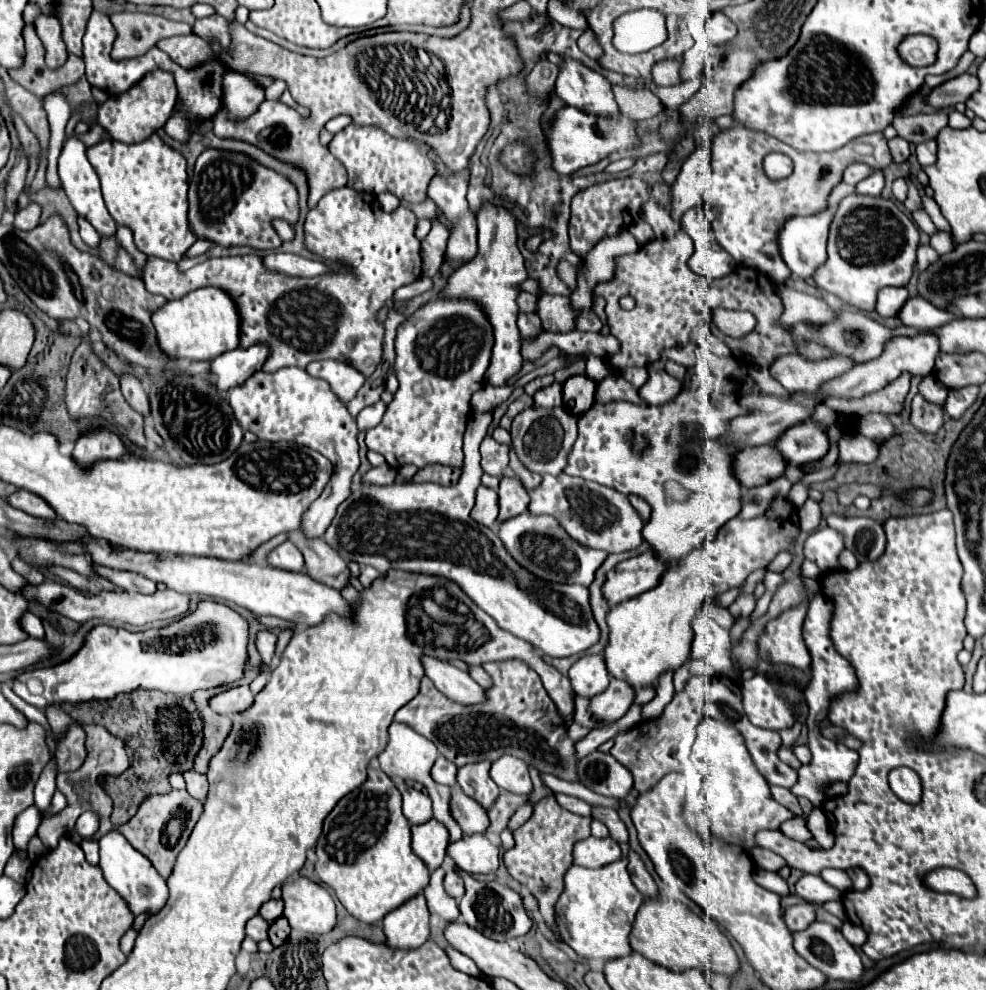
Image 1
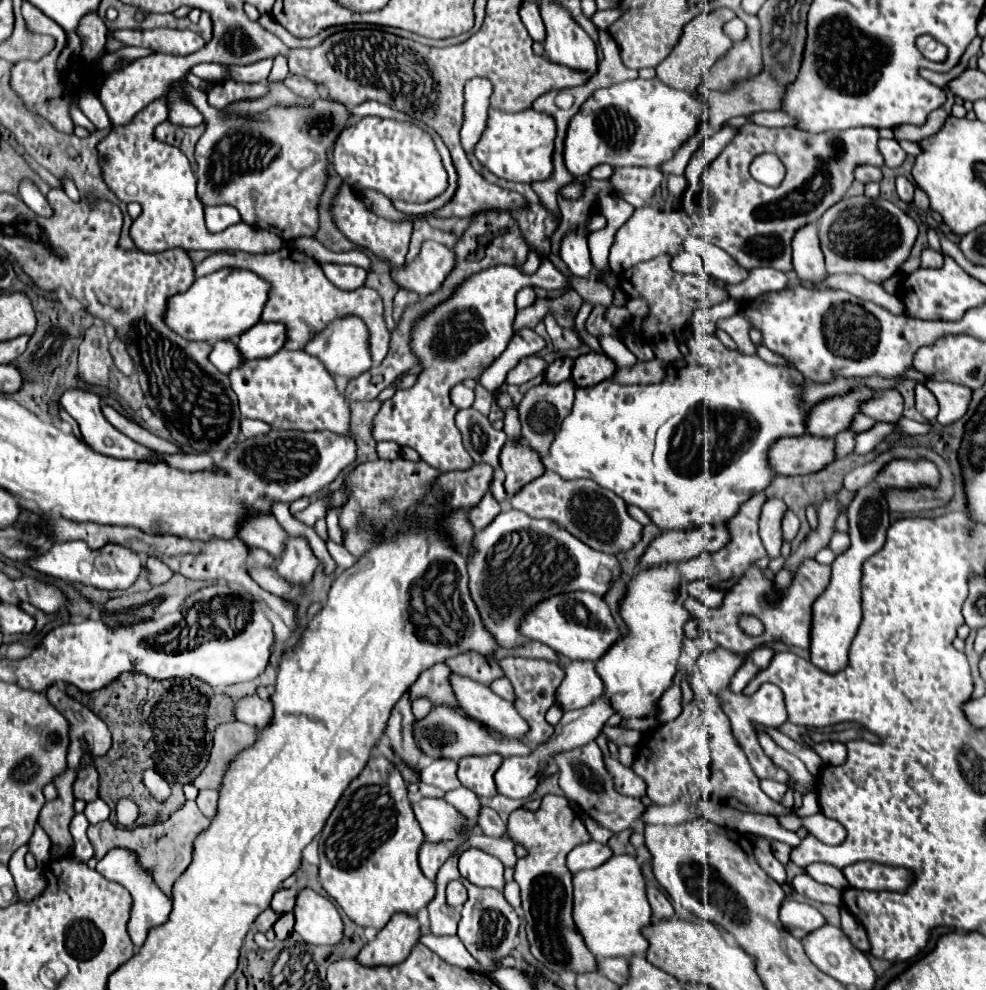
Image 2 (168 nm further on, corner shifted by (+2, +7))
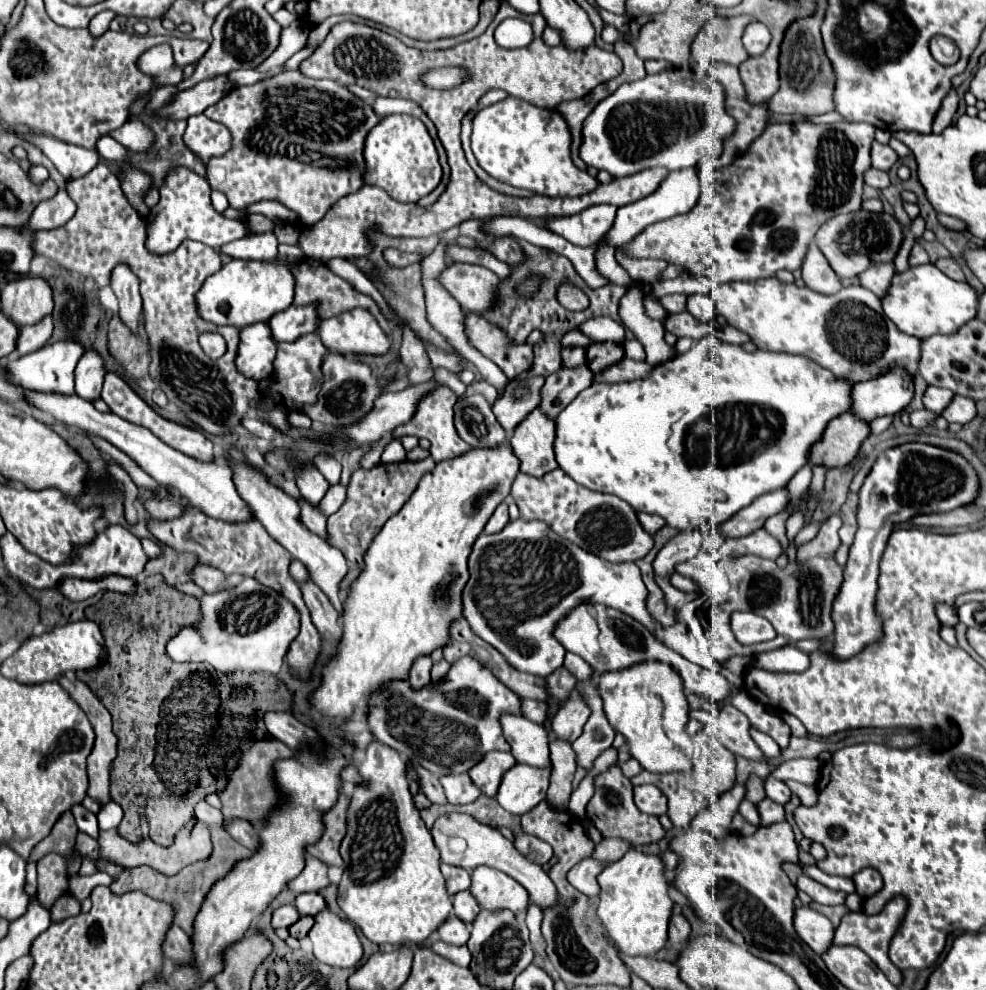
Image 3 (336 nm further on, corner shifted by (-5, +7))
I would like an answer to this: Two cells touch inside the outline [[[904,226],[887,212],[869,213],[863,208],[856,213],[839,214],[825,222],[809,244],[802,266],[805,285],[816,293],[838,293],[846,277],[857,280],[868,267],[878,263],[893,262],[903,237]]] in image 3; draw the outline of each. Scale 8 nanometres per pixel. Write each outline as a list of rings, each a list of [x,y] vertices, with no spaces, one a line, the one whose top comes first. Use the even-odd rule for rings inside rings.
[[[861,208],[856,213],[839,214],[827,220],[817,230],[814,243],[839,278],[847,280],[846,277],[853,277],[851,280],[857,280],[859,274],[863,274],[868,267],[893,262],[904,238],[903,230],[904,226],[887,212],[869,213]]]
[[[814,242],[809,244],[800,269],[805,285],[816,293],[824,295],[838,293],[845,285],[844,279],[835,274],[827,258]]]

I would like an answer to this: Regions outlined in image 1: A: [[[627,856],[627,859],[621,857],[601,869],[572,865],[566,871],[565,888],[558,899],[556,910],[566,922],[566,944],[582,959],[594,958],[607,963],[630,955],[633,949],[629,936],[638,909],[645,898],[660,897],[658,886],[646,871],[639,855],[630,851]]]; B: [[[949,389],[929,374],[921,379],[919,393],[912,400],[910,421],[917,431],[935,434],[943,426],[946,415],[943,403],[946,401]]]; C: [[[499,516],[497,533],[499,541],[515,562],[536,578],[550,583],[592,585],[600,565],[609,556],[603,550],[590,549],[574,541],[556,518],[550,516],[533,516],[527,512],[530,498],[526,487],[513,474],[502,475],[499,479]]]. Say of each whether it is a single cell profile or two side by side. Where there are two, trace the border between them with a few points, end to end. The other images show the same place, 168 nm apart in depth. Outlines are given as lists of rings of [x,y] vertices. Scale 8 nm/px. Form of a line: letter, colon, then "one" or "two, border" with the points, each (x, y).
A: two, border (627, 858), (626, 868), (629, 878), (645, 897)
B: two, border (919, 394), (928, 401), (932, 401), (942, 407)
C: two, border (526, 512), (522, 511), (498, 524)

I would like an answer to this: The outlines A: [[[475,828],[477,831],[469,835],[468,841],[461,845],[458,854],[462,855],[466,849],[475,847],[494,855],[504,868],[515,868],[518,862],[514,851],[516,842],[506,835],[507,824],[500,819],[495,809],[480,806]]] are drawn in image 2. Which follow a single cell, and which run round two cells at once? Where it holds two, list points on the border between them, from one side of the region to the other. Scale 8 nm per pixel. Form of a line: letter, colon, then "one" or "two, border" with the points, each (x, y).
A: two, border (477, 831), (493, 837), (505, 834)

